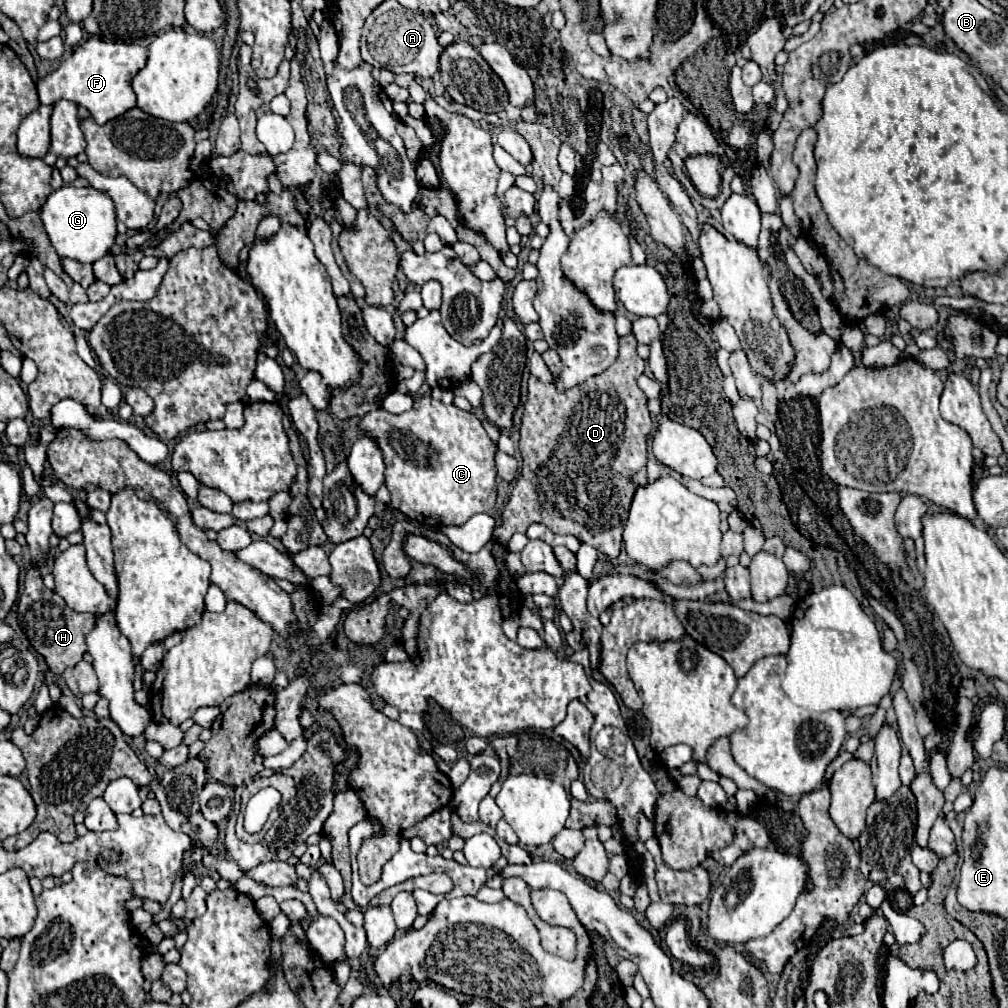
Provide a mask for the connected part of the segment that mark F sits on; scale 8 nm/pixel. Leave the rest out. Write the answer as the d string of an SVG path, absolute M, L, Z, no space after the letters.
M93 36L79 44L73 54L45 78L45 88L37 88L40 103L53 105L59 98L67 98L79 106L85 106L97 124L105 124L135 106L131 78L145 66L145 62L147 48L125 42L103 42Z

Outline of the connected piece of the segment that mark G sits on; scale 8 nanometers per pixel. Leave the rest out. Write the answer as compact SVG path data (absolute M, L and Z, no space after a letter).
M63 186L49 194L47 202L43 204L41 218L49 234L49 240L61 258L93 264L95 260L105 256L115 244L117 236L115 206L113 200L109 200L109 196L101 190Z

